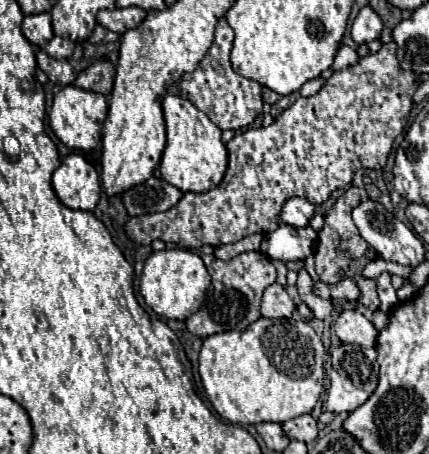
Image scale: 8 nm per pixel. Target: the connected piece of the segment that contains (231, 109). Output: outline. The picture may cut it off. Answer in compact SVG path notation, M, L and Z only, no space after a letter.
M220 18L208 54L202 58L198 68L192 74L184 74L180 82L180 96L188 98L202 112L206 112L206 116L220 130L244 130L262 112L262 86L232 70L230 64L232 40L234 40L234 30L228 26L226 18Z

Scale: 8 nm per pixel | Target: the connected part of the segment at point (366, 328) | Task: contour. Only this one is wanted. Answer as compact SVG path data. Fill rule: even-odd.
M344 310L336 320L334 332L340 338L340 342L358 346L374 346L378 336L378 330L372 326L372 322L356 310Z

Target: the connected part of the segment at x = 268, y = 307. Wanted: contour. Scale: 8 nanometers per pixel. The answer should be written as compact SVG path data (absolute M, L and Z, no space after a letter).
M274 282L264 290L264 298L262 298L262 316L264 318L290 318L294 310L296 310L296 304L288 296L288 292L282 284Z

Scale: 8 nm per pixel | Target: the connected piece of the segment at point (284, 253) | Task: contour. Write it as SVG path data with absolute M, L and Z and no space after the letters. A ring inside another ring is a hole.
M280 224L274 232L264 234L260 250L280 262L296 262L296 260L306 260L312 256L316 248L316 232L308 228L294 228L288 224Z

